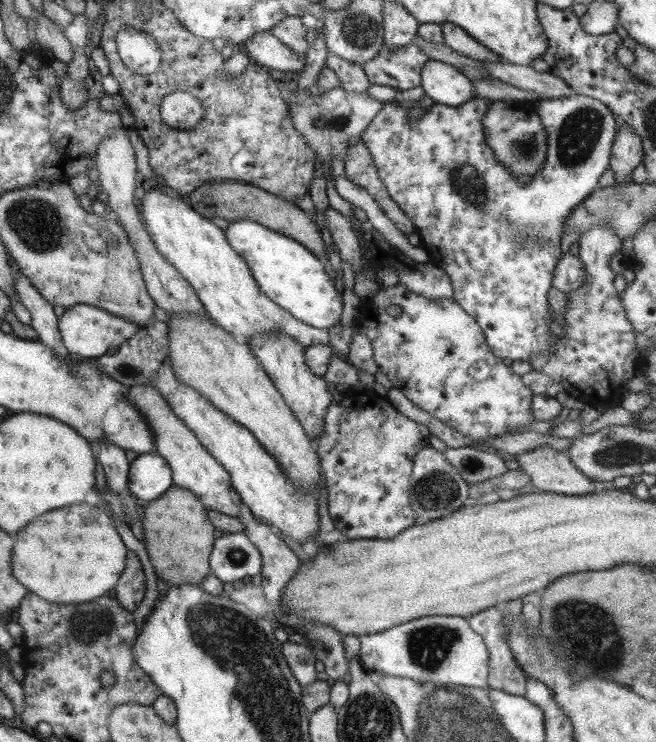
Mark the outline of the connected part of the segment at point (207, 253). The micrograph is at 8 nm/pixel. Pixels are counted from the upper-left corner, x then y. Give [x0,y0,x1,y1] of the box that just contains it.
[138,187,332,350]

